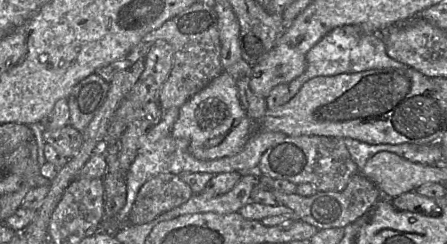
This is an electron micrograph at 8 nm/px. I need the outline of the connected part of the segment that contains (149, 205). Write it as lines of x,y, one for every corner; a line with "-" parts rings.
160,173
139,189
129,214
129,223
146,224
185,203
193,195
190,187
172,173

